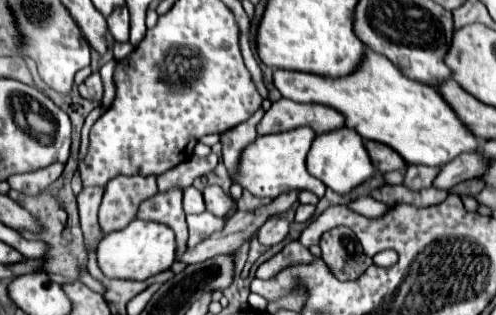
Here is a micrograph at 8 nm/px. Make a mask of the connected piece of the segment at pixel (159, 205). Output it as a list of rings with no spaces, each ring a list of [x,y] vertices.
[[[167,190],[167,194],[157,192],[155,196],[143,200],[137,210],[137,218],[157,220],[173,228],[177,236],[177,254],[185,252],[187,224],[185,224],[185,212],[181,208],[181,190]]]

